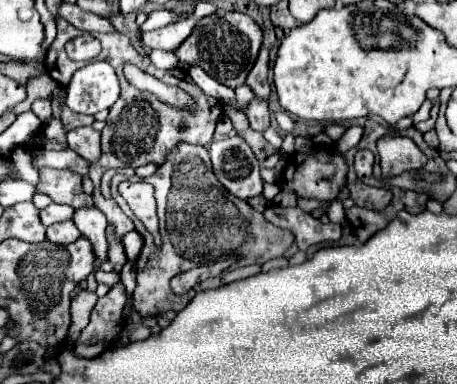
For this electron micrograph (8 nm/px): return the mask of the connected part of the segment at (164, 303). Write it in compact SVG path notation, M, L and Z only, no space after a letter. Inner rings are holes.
M178 142L178 146L168 152L166 162L160 164L156 172L144 180L152 184L156 190L162 246L154 244L152 234L135 217L120 196L118 186L122 182L121 174L112 178L112 198L132 218L136 231L144 239L142 252L136 262L138 284L134 290L134 308L142 316L156 316L172 308L182 308L178 304L172 304L178 302L178 296L170 290L168 282L172 276L200 266L198 258L202 258L202 264L212 264L240 250L244 254L240 266L264 264L266 260L284 256L288 246L294 242L294 236L288 230L272 226L260 212L252 210L246 202L226 192L226 188L216 180L212 172L210 156L204 146Z

